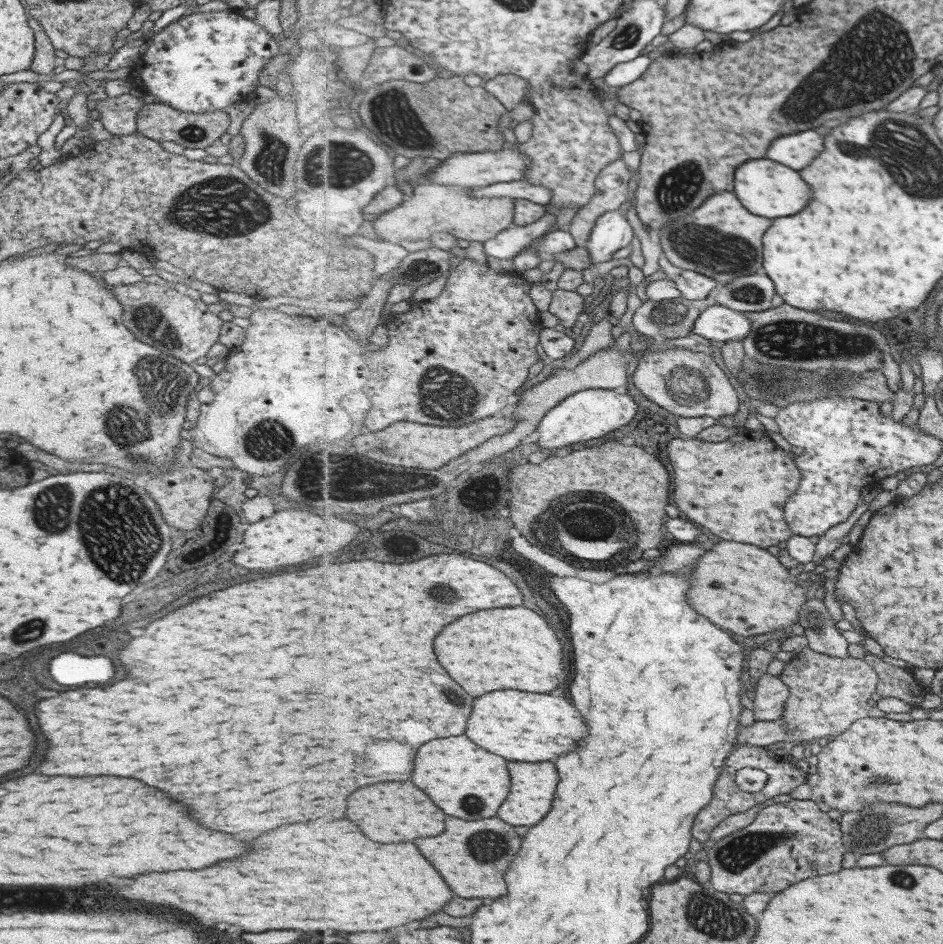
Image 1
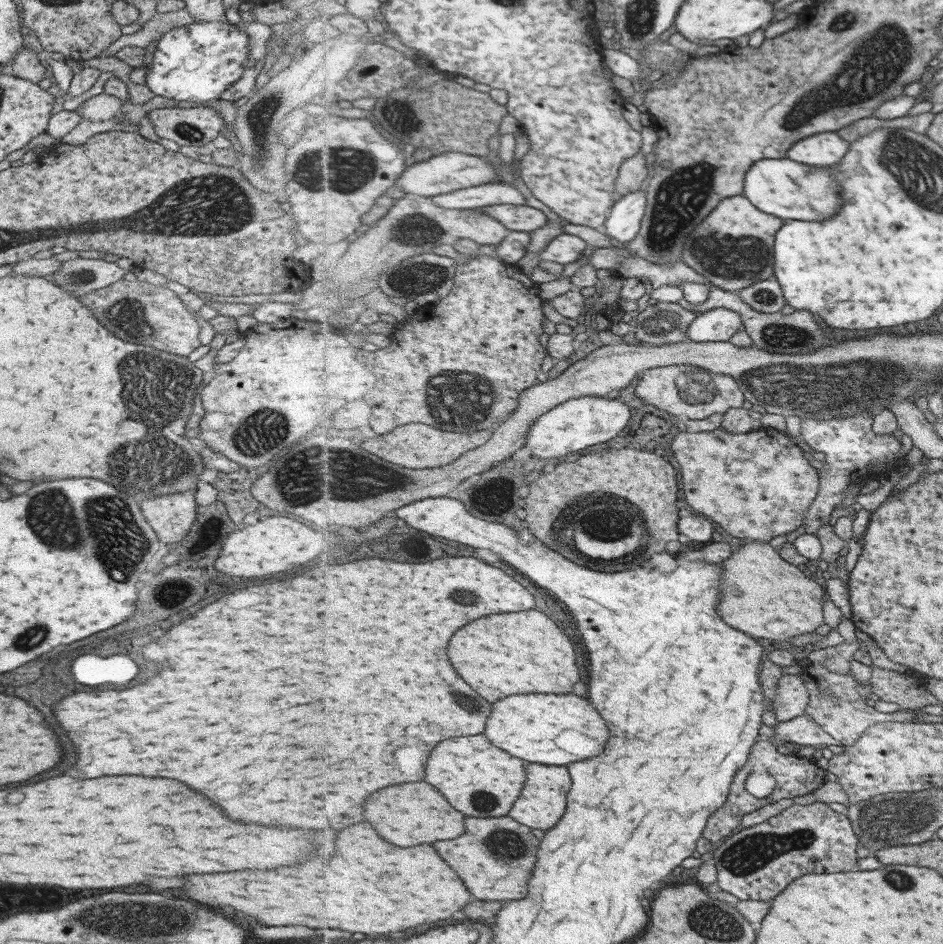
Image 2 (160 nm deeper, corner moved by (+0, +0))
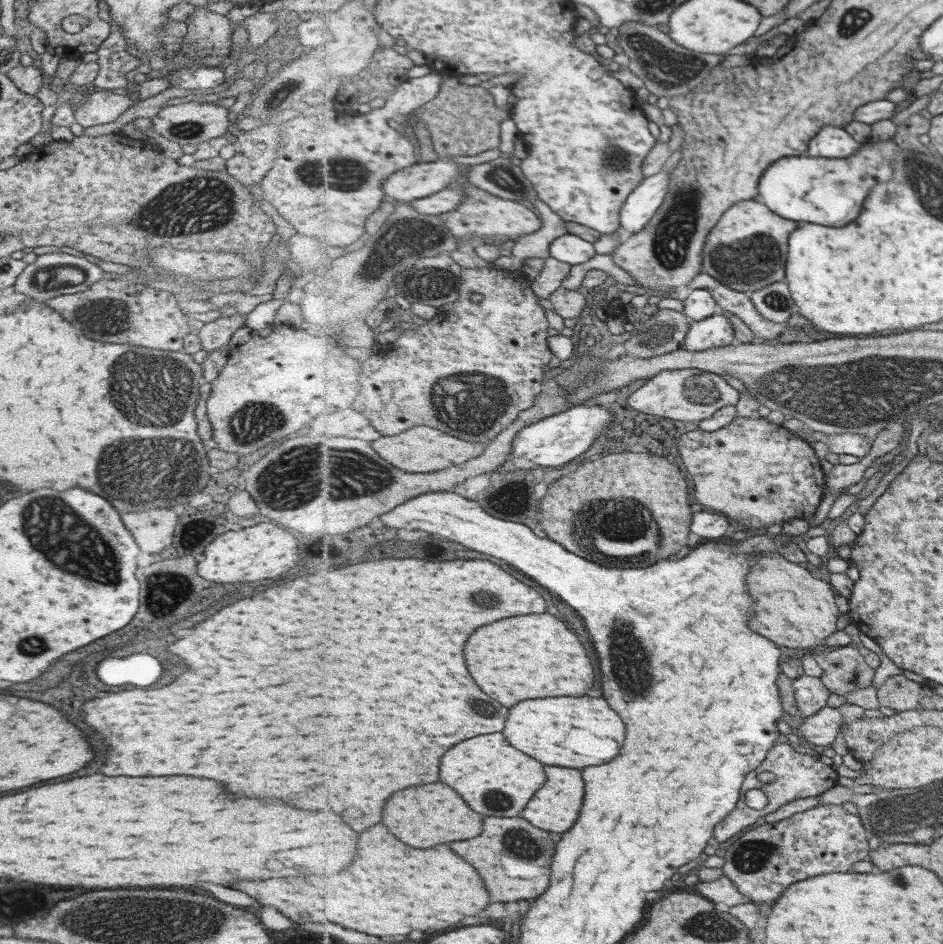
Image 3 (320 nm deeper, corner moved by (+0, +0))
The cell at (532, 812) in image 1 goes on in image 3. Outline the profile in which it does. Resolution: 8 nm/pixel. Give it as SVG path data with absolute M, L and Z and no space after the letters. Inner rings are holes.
M561 766L549 768L549 784L545 784L545 788L541 788L541 796L537 796L537 800L533 800L533 804L529 804L529 808L524 810L525 816L523 817L539 828L563 834L575 826L575 822L581 814L581 808L583 808L583 798L585 798L585 780L583 780L581 770L561 768Z

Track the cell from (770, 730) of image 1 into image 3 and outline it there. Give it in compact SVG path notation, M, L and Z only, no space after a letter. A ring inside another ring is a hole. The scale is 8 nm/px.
M827 706L799 725L798 729L801 730L799 737L807 740L813 747L833 744L839 736L839 729L844 720L843 712Z

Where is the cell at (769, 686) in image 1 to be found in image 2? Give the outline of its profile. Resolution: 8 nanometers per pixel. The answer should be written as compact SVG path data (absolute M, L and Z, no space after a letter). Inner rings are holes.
M785 674L780 679L775 700L770 700L774 706L775 718L779 722L791 721L805 715L811 694L800 675Z

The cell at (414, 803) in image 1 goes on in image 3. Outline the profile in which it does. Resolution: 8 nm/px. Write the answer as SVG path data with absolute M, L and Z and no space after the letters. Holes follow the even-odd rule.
M437 782L429 786L417 786L397 792L389 800L389 812L385 812L385 826L393 828L401 840L415 848L433 848L455 840L477 838L483 832L483 816L469 808L469 804L449 784Z

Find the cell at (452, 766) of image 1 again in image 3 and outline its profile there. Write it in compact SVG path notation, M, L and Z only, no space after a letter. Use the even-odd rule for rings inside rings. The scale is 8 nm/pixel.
M489 734L465 740L457 744L457 748L451 748L441 766L441 782L457 788L477 812L511 818L523 814L529 800L547 782L547 772L539 760L517 750L503 734Z

